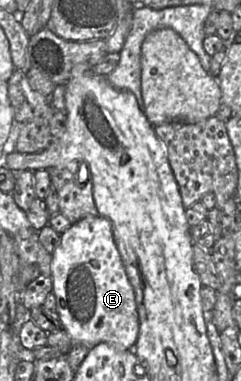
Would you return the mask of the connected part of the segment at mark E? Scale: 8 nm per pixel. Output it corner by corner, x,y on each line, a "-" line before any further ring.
95,215
71,224
60,235
60,243
51,255
52,293
56,298
59,323
73,344
92,347
104,342
119,349
133,350
139,333
135,293
115,244
111,222
100,215

